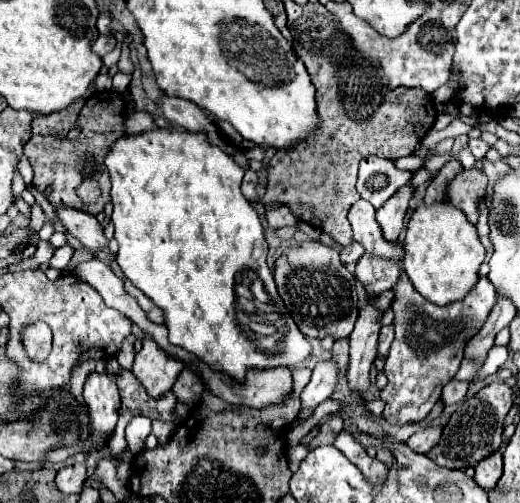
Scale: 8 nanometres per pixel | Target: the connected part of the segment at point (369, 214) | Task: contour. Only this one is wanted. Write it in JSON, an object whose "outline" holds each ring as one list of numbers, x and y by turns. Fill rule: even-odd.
{"outline":[[356,201,348,211,348,219,354,231,354,241,362,243,366,247,366,253,374,253,378,257,388,257,396,261,402,259,402,247,396,247,396,243,388,243,382,237,380,225,374,217,374,207,368,201]]}

